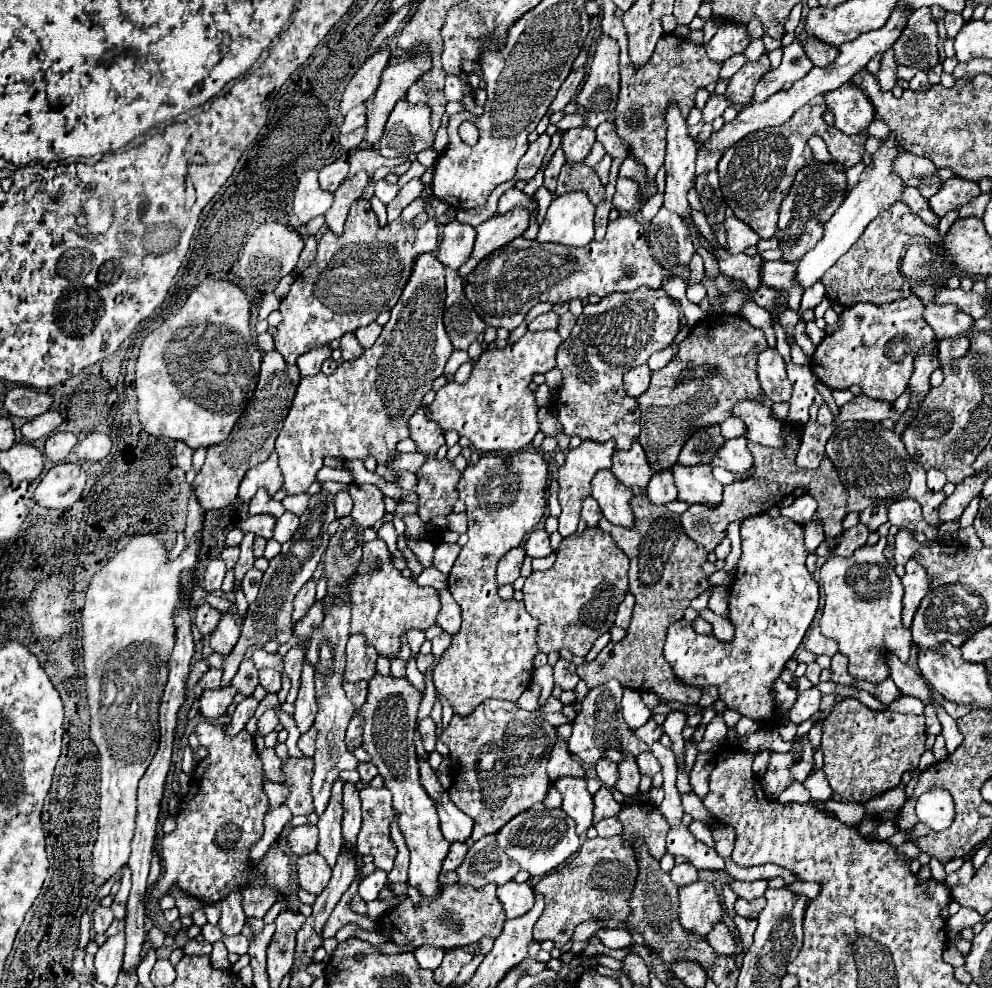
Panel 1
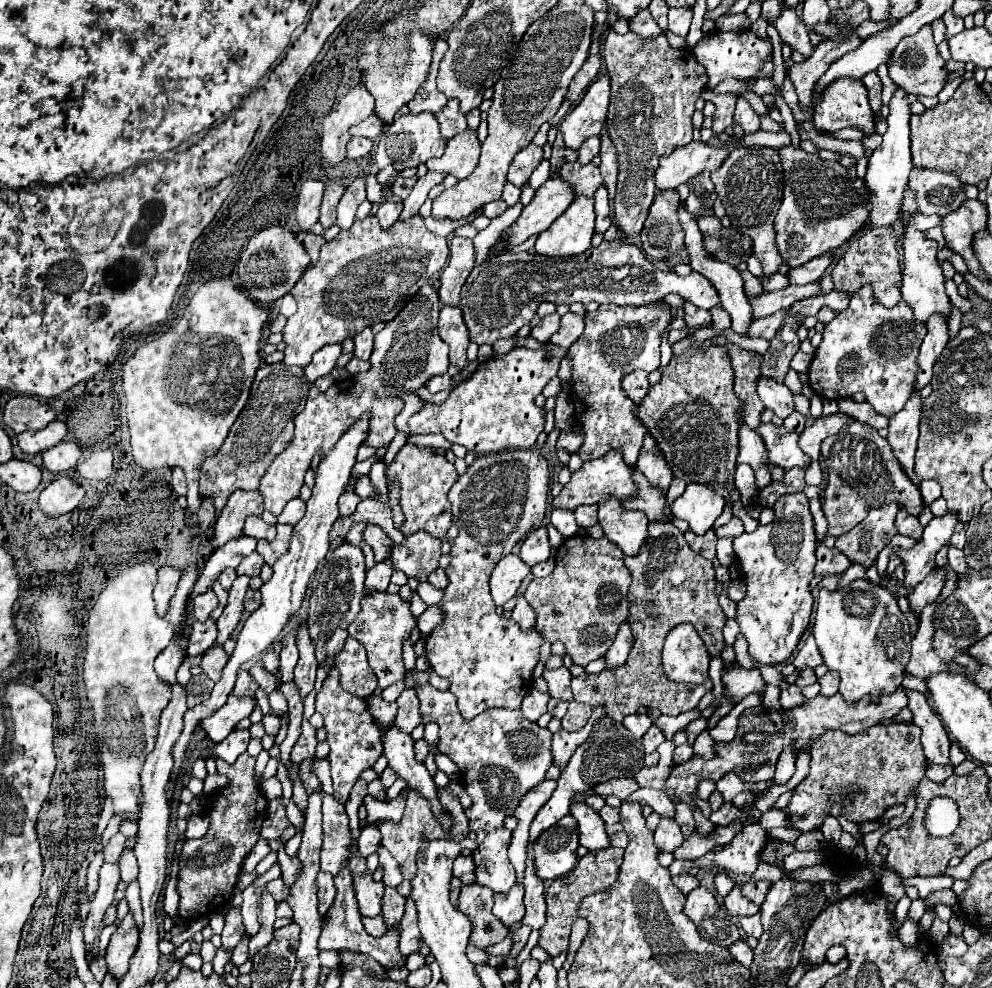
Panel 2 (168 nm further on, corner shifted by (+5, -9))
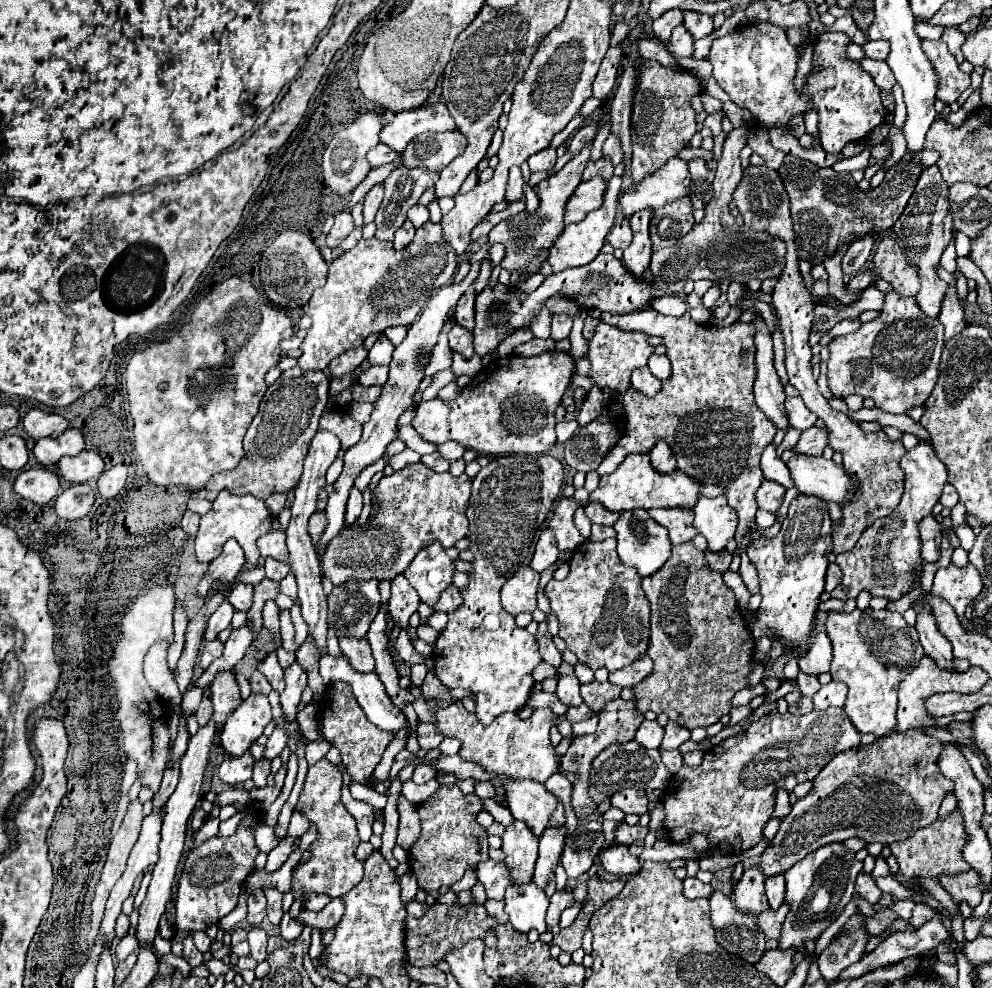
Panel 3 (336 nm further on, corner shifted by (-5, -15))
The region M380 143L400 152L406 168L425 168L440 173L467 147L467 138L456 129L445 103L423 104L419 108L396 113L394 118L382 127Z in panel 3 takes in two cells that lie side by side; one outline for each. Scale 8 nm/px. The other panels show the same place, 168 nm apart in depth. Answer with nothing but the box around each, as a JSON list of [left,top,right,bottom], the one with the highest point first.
[[380,103,456,153],[400,129,467,173]]

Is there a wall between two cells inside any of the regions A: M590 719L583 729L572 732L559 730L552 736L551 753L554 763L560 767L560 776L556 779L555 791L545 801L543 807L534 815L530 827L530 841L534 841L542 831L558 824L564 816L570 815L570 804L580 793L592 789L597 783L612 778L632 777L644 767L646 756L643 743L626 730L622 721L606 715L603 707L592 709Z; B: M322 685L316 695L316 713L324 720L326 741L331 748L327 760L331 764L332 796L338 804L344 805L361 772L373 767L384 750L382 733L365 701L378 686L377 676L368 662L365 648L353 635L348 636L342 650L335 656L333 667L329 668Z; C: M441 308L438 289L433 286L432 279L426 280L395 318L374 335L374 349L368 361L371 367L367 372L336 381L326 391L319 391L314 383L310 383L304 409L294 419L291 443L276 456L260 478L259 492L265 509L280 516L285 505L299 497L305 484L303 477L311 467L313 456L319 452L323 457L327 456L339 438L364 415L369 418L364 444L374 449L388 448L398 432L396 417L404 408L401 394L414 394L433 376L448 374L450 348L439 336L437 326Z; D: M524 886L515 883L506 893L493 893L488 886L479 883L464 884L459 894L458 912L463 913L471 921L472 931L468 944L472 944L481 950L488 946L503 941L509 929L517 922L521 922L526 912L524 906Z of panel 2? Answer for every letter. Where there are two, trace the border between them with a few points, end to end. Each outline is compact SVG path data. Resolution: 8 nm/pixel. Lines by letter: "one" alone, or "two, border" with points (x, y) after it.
A: two, border (606, 715), (603, 715), (592, 724), (586, 738), (573, 751), (560, 769)
B: two, border (333, 665), (339, 676), (339, 683), (347, 691), (360, 696), (364, 700)
C: one
D: two, border (494, 893), (491, 910), (507, 927)

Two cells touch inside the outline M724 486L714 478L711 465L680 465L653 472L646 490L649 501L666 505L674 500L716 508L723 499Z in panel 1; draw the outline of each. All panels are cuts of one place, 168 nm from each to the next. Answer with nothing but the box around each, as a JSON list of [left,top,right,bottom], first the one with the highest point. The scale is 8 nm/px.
[[671,465,724,508],[646,469,677,505]]

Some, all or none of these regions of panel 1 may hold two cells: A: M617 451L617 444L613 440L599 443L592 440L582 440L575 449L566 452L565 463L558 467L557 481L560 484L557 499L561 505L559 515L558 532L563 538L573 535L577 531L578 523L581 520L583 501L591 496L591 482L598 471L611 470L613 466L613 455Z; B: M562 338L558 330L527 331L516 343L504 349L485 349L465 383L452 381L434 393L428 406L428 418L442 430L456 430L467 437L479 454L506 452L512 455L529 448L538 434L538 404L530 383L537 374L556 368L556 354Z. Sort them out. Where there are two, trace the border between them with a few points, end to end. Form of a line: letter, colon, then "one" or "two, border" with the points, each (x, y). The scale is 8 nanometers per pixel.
A: one
B: one

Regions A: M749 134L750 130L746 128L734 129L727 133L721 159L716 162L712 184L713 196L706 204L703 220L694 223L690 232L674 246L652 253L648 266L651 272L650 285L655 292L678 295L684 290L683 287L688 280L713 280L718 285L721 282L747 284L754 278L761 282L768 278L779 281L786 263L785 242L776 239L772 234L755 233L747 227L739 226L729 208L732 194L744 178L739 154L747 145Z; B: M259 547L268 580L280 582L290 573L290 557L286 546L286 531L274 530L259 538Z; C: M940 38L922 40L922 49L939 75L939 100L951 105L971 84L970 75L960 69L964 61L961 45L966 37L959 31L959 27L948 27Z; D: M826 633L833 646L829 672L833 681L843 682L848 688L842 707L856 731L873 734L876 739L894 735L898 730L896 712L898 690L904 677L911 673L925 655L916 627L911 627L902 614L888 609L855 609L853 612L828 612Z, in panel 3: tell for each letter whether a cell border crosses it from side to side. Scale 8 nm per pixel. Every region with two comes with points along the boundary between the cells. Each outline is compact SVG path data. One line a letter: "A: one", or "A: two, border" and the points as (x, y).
A: one
B: two, border (262, 560), (264, 558), (273, 558), (289, 565)
C: two, border (942, 38), (948, 51), (959, 64)
D: one

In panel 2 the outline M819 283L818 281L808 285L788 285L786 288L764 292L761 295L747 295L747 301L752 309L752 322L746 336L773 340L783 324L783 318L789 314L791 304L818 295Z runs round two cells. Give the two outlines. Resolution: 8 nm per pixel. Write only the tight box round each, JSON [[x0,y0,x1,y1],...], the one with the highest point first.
[[747,281,819,320],[747,310,789,340]]

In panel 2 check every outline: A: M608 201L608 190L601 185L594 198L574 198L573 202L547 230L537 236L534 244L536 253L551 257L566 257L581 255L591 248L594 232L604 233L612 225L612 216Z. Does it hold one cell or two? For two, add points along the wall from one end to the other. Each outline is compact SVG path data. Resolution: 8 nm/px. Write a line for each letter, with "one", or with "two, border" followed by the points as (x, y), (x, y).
A: two, border (594, 198), (594, 229), (596, 231)

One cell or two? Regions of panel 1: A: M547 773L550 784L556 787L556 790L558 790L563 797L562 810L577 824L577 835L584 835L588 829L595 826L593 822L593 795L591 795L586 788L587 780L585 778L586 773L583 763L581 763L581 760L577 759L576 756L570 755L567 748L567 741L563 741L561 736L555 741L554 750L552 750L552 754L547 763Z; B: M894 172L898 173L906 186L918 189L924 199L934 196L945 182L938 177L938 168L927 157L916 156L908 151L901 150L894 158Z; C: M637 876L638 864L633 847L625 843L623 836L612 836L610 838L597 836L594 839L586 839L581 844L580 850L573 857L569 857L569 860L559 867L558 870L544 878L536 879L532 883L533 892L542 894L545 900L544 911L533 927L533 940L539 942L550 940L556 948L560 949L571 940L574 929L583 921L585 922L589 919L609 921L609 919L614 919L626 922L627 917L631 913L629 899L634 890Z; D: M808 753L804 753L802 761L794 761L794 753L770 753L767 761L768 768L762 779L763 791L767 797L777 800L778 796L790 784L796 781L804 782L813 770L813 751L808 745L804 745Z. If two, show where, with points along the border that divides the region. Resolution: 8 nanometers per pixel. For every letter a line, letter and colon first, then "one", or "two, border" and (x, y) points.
A: two, border (584, 778), (564, 775), (560, 776), (553, 784)
B: one
C: one
D: one

